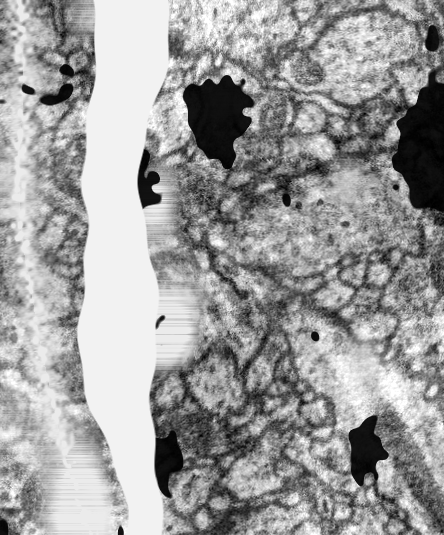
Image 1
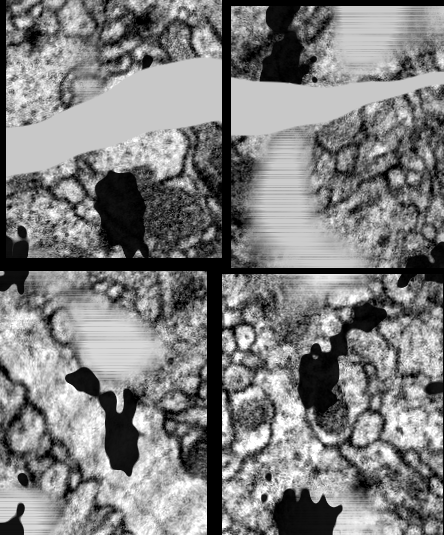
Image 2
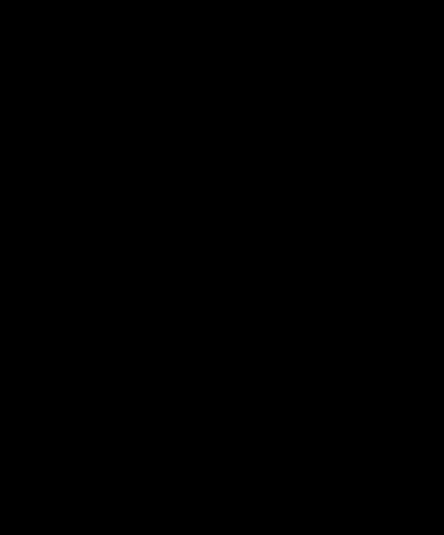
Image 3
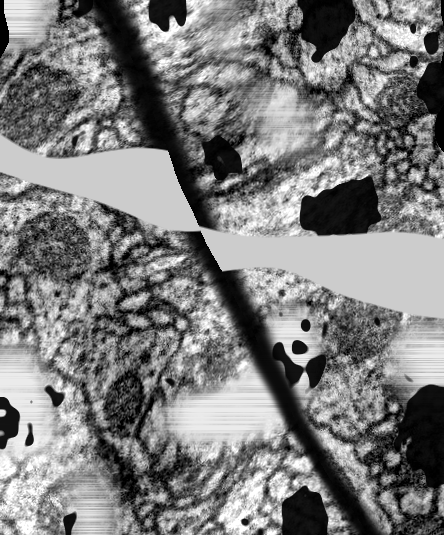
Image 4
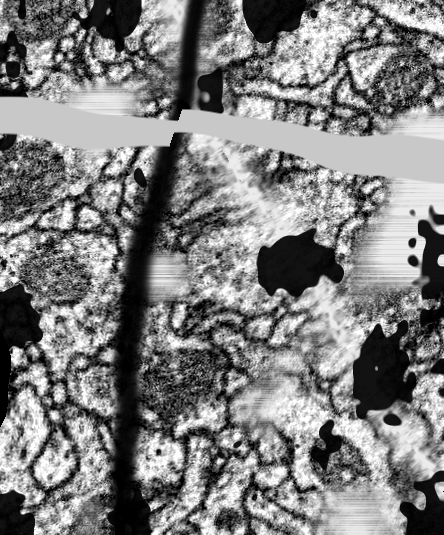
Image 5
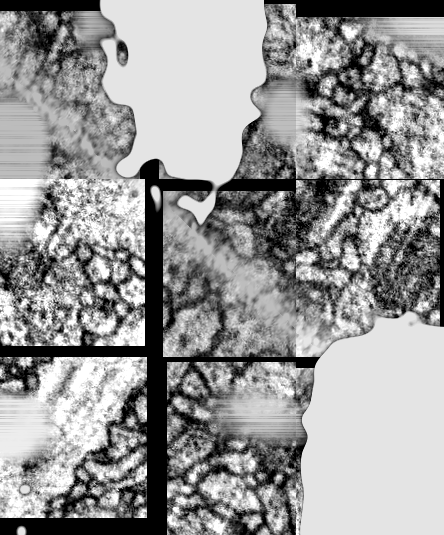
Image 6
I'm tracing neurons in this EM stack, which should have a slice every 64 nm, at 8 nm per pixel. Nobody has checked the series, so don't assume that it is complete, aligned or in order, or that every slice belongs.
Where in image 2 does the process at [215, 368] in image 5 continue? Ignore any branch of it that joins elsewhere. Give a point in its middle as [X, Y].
[420, 342]

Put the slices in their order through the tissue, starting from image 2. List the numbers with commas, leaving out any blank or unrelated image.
2, 6, 1, 4, 5

